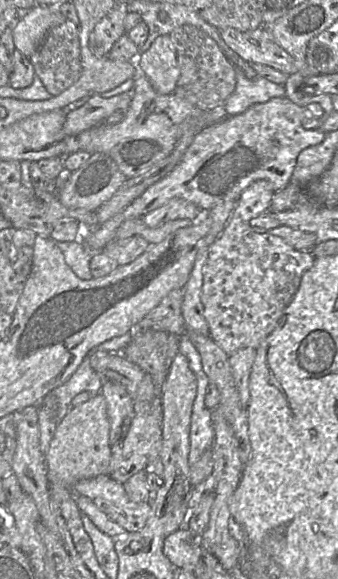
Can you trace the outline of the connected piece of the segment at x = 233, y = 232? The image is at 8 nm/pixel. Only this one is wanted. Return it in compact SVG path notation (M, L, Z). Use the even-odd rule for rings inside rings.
M265 180L252 183L241 193L228 224L210 246L202 269L201 302L209 336L227 355L242 348L256 349L278 326L304 273L316 260L311 251L294 249L267 230L250 226L251 219L269 211L274 193Z

